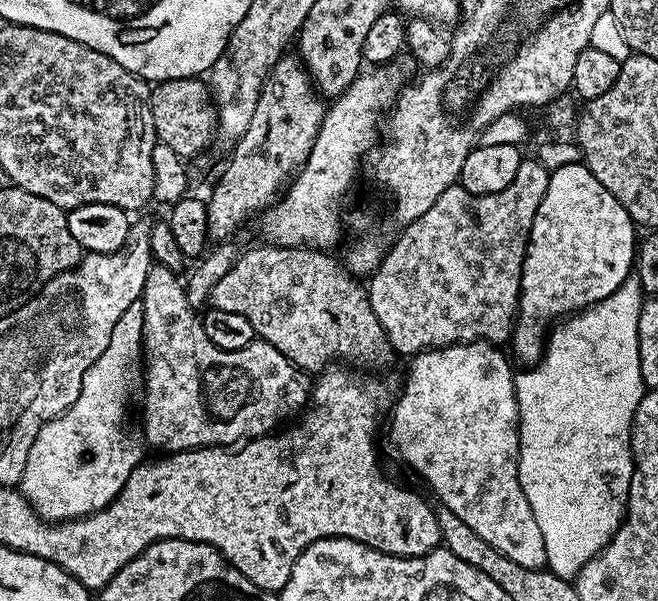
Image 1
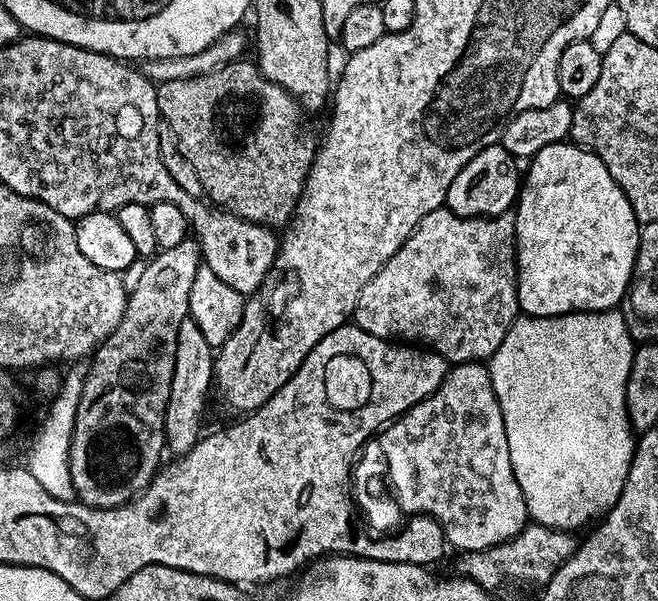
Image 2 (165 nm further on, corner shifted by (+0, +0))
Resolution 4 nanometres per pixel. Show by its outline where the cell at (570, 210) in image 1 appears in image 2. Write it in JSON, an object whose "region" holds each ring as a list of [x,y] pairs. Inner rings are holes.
{"region":[[[571,142],[542,146],[531,157],[520,194],[514,205],[516,218],[516,285],[521,313],[561,316],[564,312],[607,312],[621,303],[632,281],[640,229],[626,194],[610,178],[610,170],[593,152]]]}

